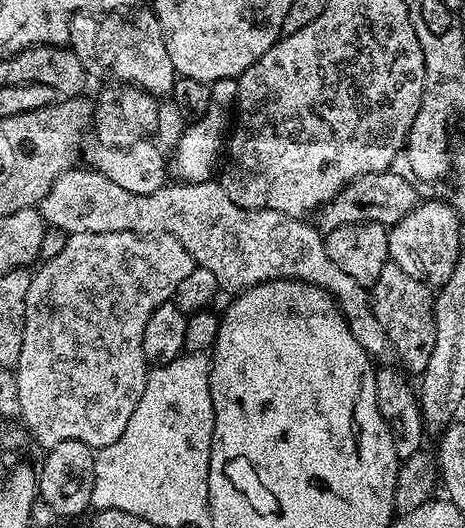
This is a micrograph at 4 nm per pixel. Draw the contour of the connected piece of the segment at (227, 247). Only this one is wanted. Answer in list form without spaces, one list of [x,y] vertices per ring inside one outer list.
[[[76,166],[57,178],[37,207],[50,227],[68,234],[137,232],[140,236],[175,236],[198,267],[213,270],[213,278],[217,278],[224,293],[238,294],[271,280],[301,280],[322,288],[334,297],[350,332],[368,356],[378,358],[390,351],[387,335],[373,314],[368,287],[338,269],[329,258],[326,239],[316,225],[277,210],[237,206],[225,194],[222,183],[214,179],[200,184],[171,182],[146,196],[129,194],[129,190],[109,182],[109,178],[90,167]]]

